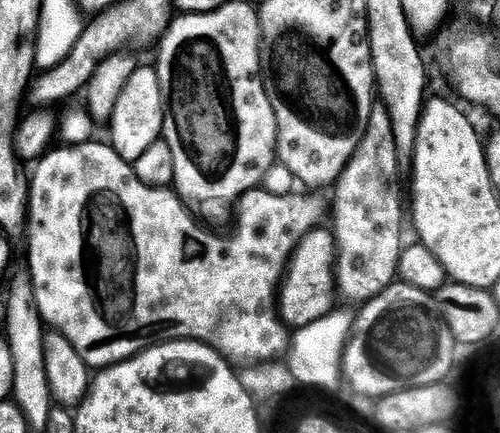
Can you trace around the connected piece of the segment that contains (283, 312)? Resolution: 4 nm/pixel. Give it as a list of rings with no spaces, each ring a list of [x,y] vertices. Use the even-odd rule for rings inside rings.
[[[315,228],[310,230],[298,242],[294,257],[289,259],[288,269],[280,283],[276,295],[276,309],[282,325],[287,328],[299,328],[318,321],[331,312],[336,303],[336,283],[334,268],[336,265],[336,245],[333,229]]]

